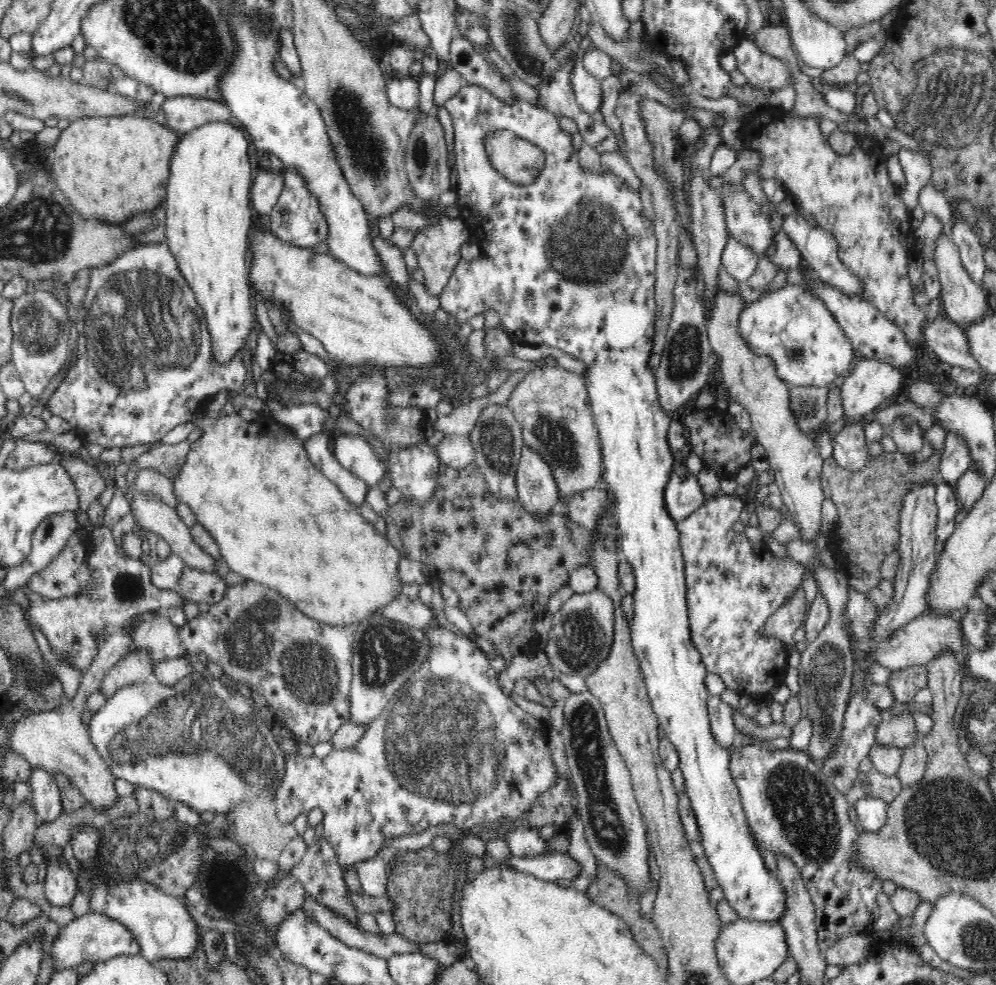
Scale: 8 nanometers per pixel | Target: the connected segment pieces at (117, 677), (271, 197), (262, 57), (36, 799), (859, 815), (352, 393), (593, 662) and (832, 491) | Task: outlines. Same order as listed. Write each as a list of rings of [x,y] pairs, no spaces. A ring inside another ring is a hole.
[[[144,655],[122,657],[112,668],[106,673],[106,676],[100,683],[99,690],[102,691],[105,698],[112,696],[117,689],[124,688],[128,684],[136,684],[145,682],[152,677],[152,667],[149,666],[148,658]]]
[[[262,170],[258,173],[249,189],[249,206],[260,212],[264,220],[276,206],[280,198],[282,184],[281,172],[272,173]]]
[[[232,14],[230,22],[236,32],[238,48],[232,64],[218,78],[218,91],[233,119],[245,128],[259,151],[278,156],[284,166],[296,169],[304,176],[308,189],[320,199],[322,211],[328,220],[330,254],[364,276],[382,276],[384,270],[373,248],[367,212],[364,212],[360,200],[352,194],[344,178],[318,106],[292,81],[282,80],[274,74],[272,62],[276,60],[278,50],[272,38],[254,34],[248,24]]]
[[[30,768],[28,785],[32,788],[32,807],[41,822],[52,822],[63,813],[62,797],[54,774],[41,768]]]
[[[880,796],[861,797],[851,806],[858,828],[863,832],[877,832],[884,828],[888,803]]]
[[[372,376],[372,378],[358,378],[352,388],[346,392],[344,396],[344,410],[350,414],[352,420],[356,420],[364,430],[372,432],[373,438],[378,438],[380,442],[386,444],[400,444],[400,446],[410,446],[423,442],[422,428],[424,428],[430,420],[428,420],[427,412],[420,410],[417,406],[406,406],[406,408],[390,409],[387,404],[388,386],[386,380],[382,376]]]
[[[600,591],[576,593],[553,614],[548,632],[545,654],[557,674],[578,675],[586,678],[608,656],[612,644],[613,606]]]
[[[899,451],[886,453],[881,456],[871,456],[869,454],[869,462],[864,469],[849,470],[840,466],[834,458],[823,462],[823,470],[820,476],[821,488],[825,499],[832,500],[840,510],[840,518],[838,518],[838,536],[842,538],[838,542],[838,548],[842,544],[842,554],[846,554],[846,558],[850,562],[856,562],[860,568],[864,568],[868,574],[874,576],[881,570],[881,564],[885,556],[897,551],[900,538],[900,516],[903,512],[903,500],[912,488],[922,486],[922,482],[932,479],[935,475],[940,476],[940,460],[941,454],[933,454],[932,458],[922,462],[920,466],[913,467],[910,460]]]

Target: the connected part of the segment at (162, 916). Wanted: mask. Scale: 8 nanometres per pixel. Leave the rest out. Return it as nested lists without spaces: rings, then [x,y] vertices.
[[[94,874],[94,878],[98,878],[98,882],[94,882],[94,890],[91,890],[89,878],[89,912],[94,910],[94,913],[106,914],[127,926],[139,940],[145,960],[158,962],[163,959],[181,960],[195,956],[201,940],[199,927],[181,897],[170,896],[143,878],[118,882],[114,886],[106,884],[98,874]]]

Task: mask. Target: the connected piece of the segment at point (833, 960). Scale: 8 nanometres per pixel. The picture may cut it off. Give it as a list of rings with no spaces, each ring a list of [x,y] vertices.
[[[855,935],[830,948],[824,958],[827,965],[850,967],[861,963],[870,953],[871,938]]]

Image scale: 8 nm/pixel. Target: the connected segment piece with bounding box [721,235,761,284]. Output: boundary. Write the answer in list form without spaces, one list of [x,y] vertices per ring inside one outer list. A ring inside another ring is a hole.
[[[729,235],[721,263],[728,274],[741,284],[746,283],[753,275],[760,258],[759,254],[754,254],[749,247]]]

